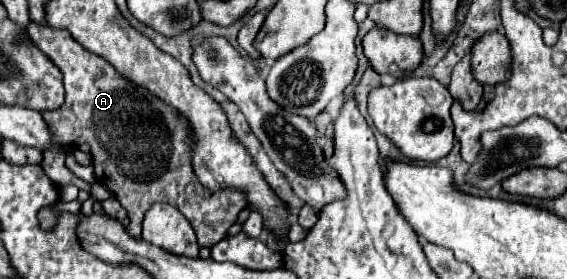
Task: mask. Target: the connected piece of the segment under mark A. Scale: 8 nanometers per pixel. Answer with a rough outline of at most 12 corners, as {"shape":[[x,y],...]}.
{"shape":[[70,32],[26,34],[64,74],[40,112],[90,144],[94,176],[140,238],[152,204],[212,248],[248,206],[192,168],[188,120]]}

